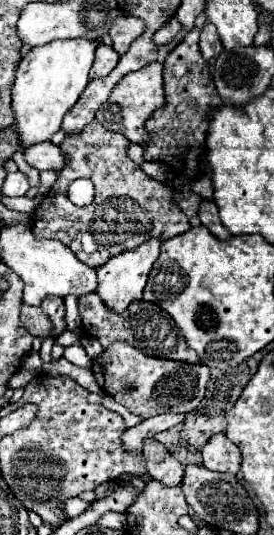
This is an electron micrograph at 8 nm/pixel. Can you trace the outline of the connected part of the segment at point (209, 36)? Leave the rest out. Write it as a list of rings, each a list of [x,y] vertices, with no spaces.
[[[206,22],[204,28],[202,28],[200,50],[202,50],[206,60],[212,60],[212,58],[216,58],[222,52],[222,42],[220,42],[220,36],[216,32],[216,26],[210,24],[210,22]]]

